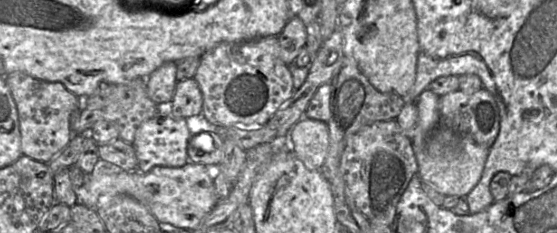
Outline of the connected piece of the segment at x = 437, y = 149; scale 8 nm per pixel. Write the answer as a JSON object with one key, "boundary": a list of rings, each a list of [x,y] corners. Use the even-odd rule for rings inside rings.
{"boundary":[[[425,89],[416,100],[418,108],[419,126],[414,132],[412,140],[418,163],[417,174],[422,181],[430,184],[436,191],[445,196],[465,198],[479,182],[490,148],[478,144],[469,136],[458,136],[448,129],[437,129],[440,123],[439,96],[429,89]]]}

